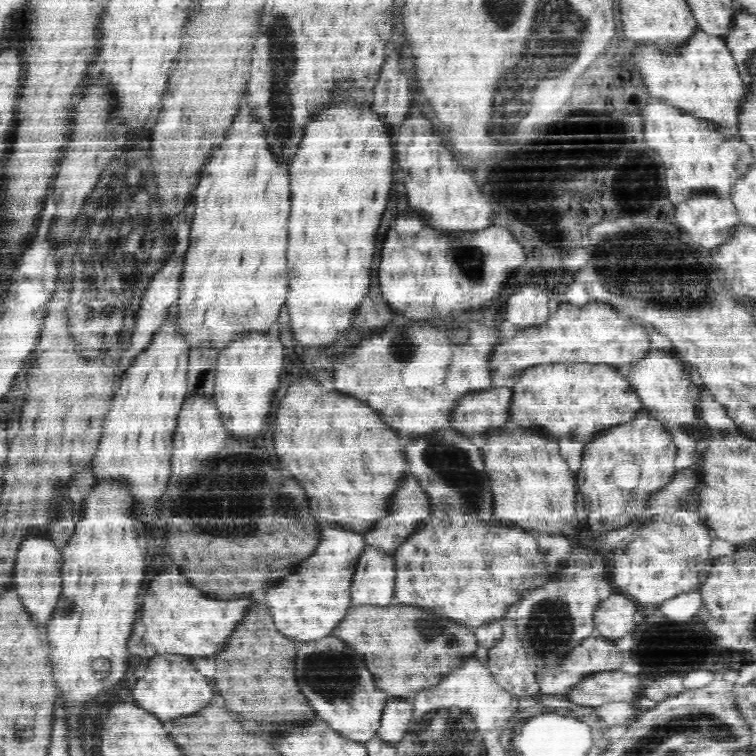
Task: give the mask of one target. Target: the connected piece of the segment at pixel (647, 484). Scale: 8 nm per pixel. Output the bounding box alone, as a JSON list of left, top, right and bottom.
[576,409,679,534]

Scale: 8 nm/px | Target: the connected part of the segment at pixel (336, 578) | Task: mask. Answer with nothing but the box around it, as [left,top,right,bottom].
[266,527,368,642]

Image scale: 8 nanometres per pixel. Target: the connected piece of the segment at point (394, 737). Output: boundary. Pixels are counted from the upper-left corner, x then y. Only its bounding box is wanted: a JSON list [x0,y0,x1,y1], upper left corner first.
[377,700,412,745]

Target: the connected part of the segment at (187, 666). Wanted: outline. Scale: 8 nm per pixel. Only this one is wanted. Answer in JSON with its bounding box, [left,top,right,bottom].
[132,654,216,722]

